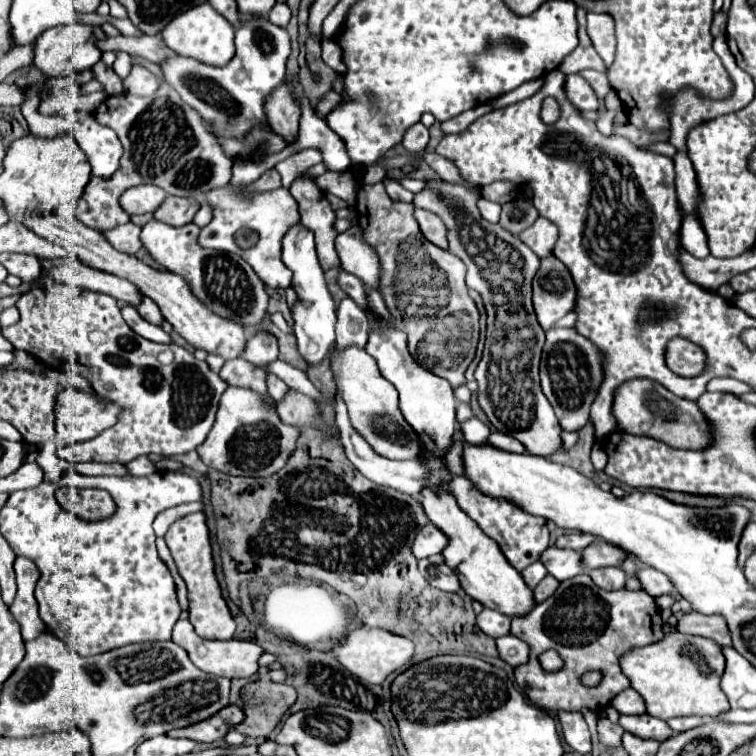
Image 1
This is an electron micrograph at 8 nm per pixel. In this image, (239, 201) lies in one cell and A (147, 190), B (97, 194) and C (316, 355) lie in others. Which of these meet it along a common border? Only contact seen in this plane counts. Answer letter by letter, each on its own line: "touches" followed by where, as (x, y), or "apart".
A: apart
B: touches (214, 188)
C: touches (281, 253)

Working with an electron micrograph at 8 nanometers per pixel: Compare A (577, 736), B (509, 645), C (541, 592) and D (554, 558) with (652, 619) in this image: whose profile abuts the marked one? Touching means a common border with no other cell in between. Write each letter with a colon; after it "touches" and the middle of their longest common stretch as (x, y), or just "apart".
A: touches (567, 711)
B: touches (528, 648)
C: touches (551, 595)
D: touches (572, 577)

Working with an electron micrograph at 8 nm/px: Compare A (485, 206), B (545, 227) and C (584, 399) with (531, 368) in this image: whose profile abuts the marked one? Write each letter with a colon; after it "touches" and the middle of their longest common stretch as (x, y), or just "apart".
A: touches (481, 215)
B: touches (528, 247)
C: touches (541, 387)

